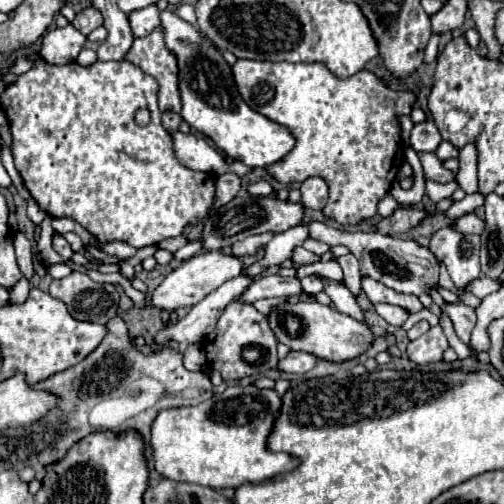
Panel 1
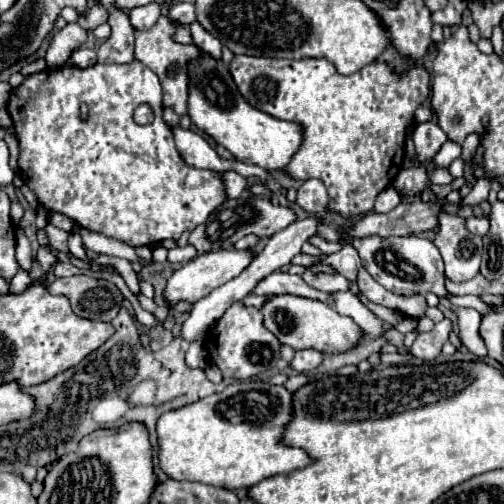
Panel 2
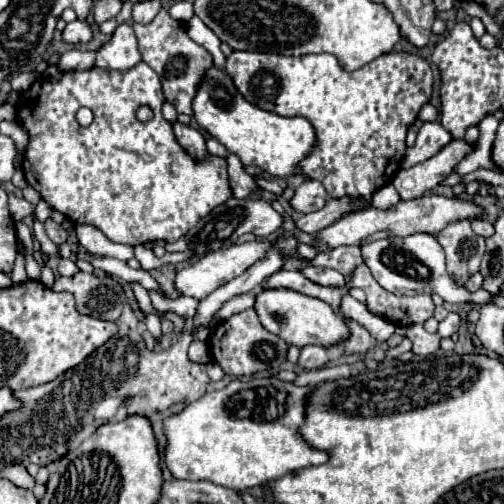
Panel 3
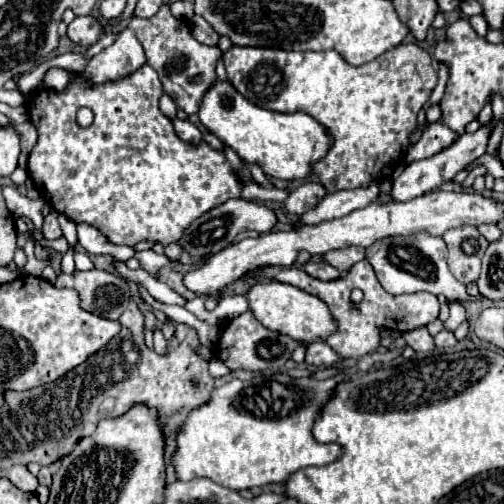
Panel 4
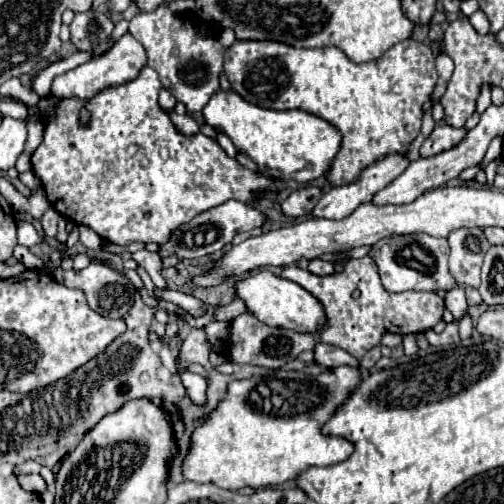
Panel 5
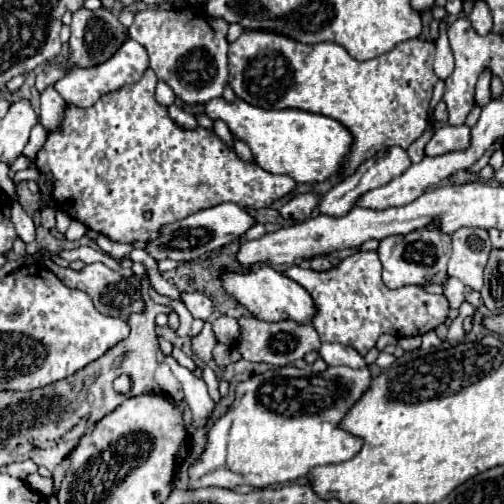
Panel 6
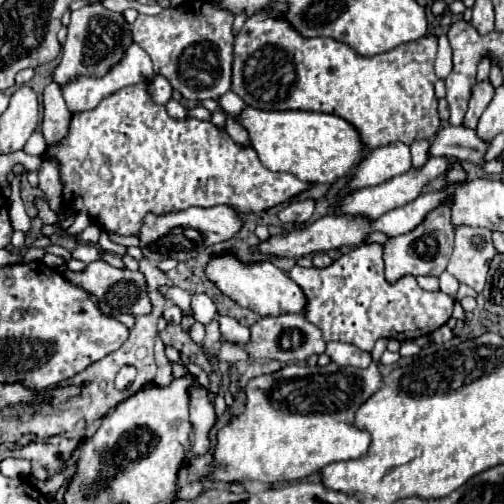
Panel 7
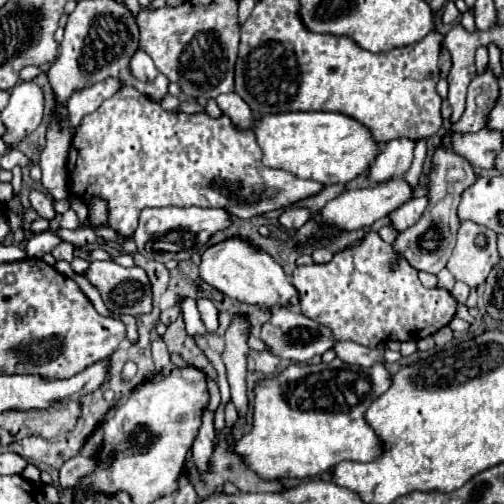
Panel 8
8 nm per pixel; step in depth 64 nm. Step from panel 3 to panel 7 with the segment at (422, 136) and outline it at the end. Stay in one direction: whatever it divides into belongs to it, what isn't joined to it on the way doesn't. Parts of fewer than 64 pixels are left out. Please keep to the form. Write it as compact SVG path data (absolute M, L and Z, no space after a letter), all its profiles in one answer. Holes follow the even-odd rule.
M446 126L436 134L434 144L430 146L432 156L454 156L462 162L472 162L484 166L484 154L490 148L490 142L480 140L474 130L464 126Z

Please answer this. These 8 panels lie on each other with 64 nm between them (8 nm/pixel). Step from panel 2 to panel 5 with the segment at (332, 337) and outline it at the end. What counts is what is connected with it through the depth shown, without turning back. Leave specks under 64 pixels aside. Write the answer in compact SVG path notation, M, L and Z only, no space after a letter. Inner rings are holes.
M260 270L244 280L238 280L234 284L236 296L246 302L246 308L264 324L278 326L278 328L294 328L298 332L318 332L324 324L324 308L322 304L306 292L302 286L298 286L292 280L284 280L268 270Z

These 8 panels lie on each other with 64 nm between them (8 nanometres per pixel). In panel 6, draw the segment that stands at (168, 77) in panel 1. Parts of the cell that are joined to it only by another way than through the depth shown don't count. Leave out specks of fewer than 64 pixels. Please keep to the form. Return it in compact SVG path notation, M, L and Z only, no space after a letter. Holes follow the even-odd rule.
M148 8L136 14L128 34L146 48L150 68L174 90L176 96L180 96L186 104L204 104L212 98L220 98L228 84L228 26L230 24L226 20L216 18L214 22L212 18L198 14L194 8L182 8L180 12L156 12Z

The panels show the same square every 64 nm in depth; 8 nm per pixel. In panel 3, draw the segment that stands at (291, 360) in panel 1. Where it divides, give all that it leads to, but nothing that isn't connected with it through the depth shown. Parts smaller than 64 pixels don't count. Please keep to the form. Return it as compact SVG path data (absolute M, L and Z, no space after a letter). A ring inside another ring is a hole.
M304 346L300 352L298 366L312 370L312 368L322 368L328 364L328 354L324 346Z

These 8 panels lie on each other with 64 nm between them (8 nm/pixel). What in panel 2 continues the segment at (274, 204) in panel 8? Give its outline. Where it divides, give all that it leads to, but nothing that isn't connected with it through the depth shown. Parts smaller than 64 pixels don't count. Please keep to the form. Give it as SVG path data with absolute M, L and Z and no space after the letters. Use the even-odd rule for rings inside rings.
M138 60L120 66L94 64L84 70L62 66L26 76L26 80L12 90L8 110L18 132L18 168L24 184L36 192L38 202L48 212L66 214L78 226L130 246L150 246L166 238L178 240L182 232L192 232L226 200L222 172L192 168L176 150L172 128L162 118L162 88L158 76ZM80 104L88 106L88 120L78 118ZM140 104L148 104L154 110L154 122L148 126L138 126L132 118Z

